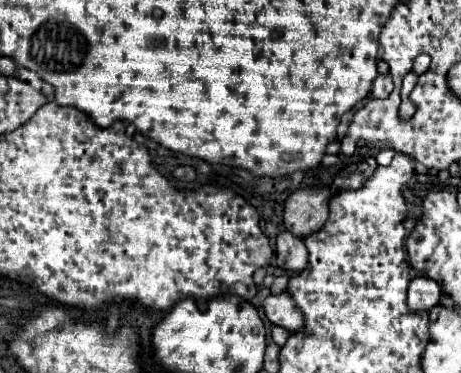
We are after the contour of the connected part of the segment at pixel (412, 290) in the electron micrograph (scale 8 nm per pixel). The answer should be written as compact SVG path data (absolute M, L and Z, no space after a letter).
M415 277L409 283L409 295L407 295L407 305L413 311L421 309L431 309L439 303L441 299L441 287L437 281L429 277Z

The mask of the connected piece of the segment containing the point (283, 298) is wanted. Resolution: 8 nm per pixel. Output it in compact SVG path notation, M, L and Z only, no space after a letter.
M285 293L267 297L263 307L265 307L265 315L271 323L281 325L289 331L297 331L297 327L303 323L301 311L297 311L297 307L293 307L293 301Z

